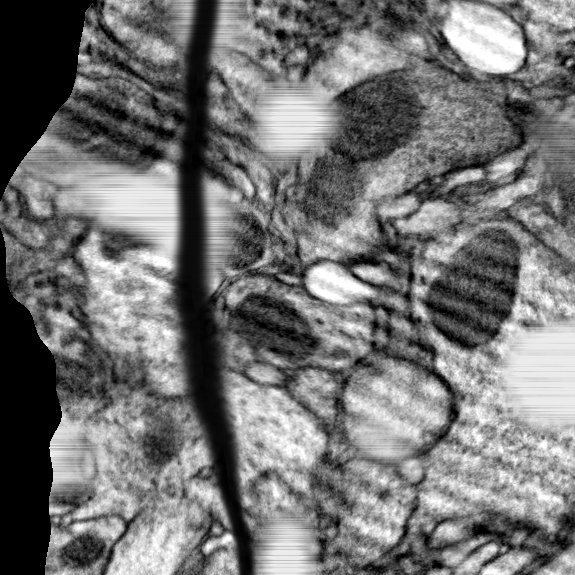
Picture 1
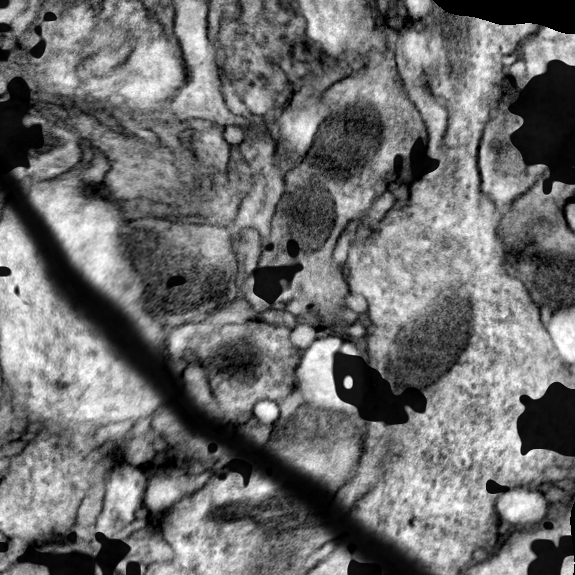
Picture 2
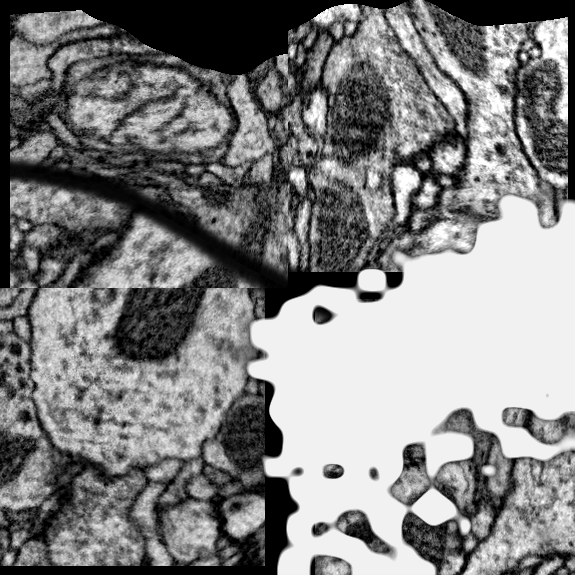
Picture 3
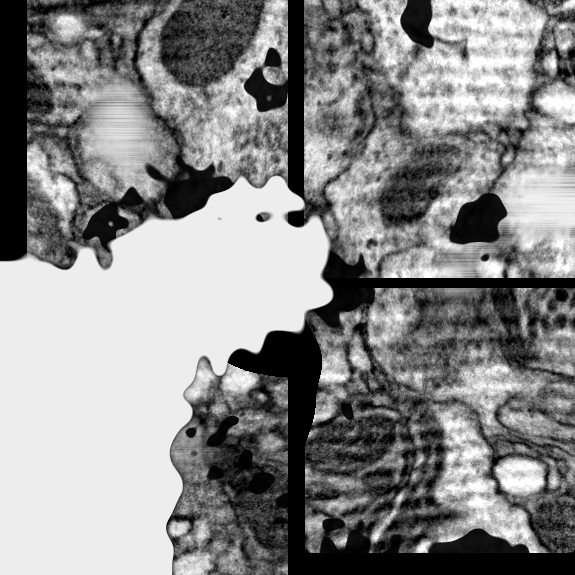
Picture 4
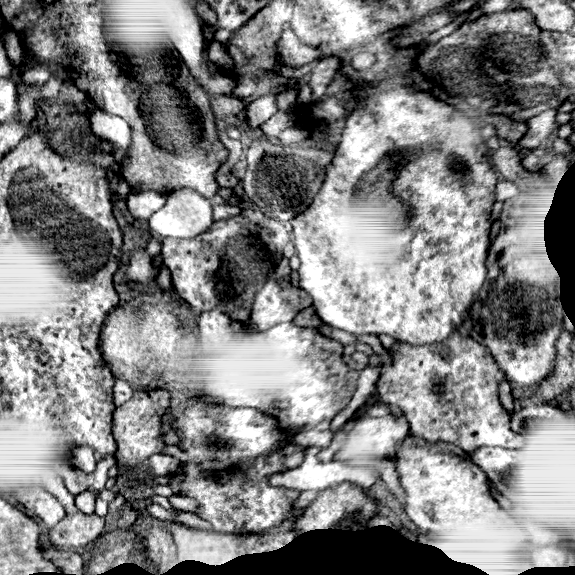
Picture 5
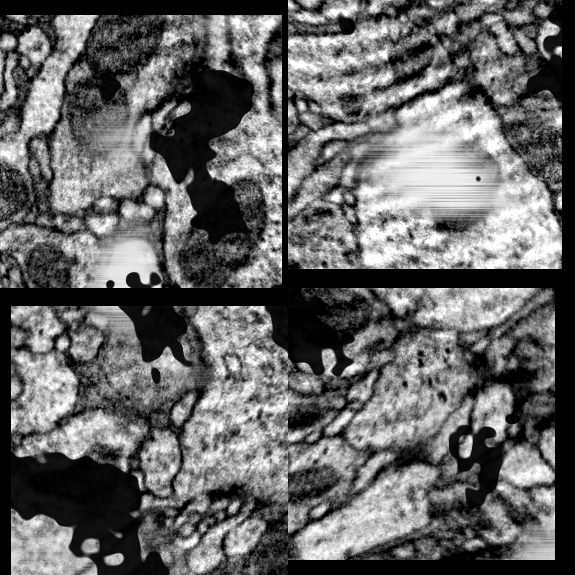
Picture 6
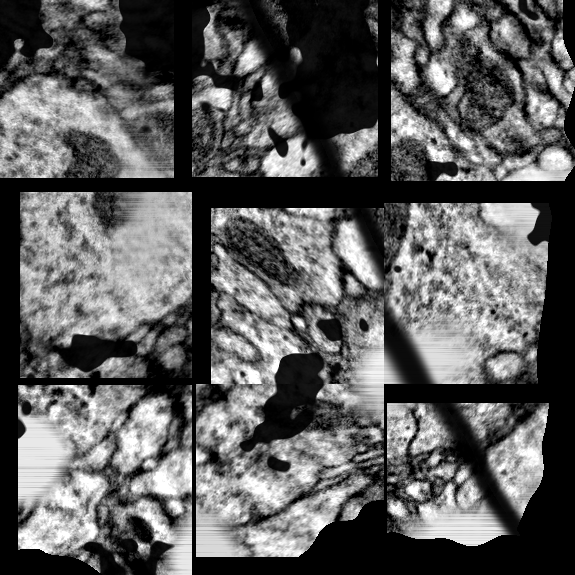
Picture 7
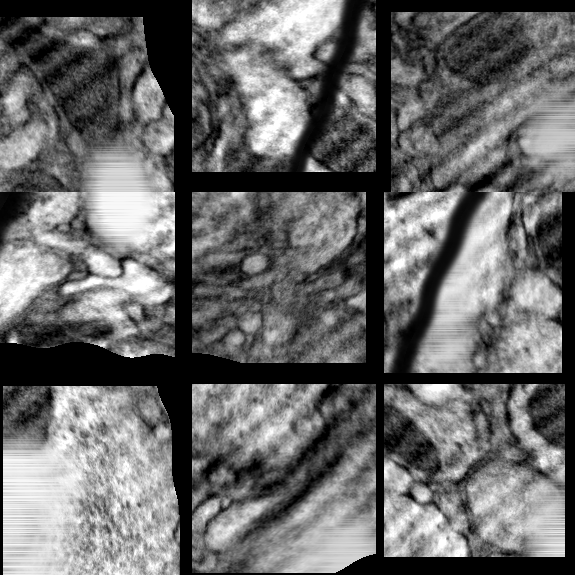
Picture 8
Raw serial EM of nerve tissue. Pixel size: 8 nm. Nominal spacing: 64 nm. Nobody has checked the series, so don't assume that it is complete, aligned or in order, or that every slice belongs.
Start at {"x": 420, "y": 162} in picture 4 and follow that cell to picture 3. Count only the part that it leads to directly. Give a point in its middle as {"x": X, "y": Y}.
{"x": 94, "y": 541}

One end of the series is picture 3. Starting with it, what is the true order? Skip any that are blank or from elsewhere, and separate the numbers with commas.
3, 2, 6, 7, 5, 1, 8, 4

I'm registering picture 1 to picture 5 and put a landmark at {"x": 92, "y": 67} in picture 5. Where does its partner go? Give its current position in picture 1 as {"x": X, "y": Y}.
{"x": 427, "y": 154}

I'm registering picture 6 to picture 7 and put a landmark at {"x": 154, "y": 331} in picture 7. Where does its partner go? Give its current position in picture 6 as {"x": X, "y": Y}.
{"x": 492, "y": 331}

